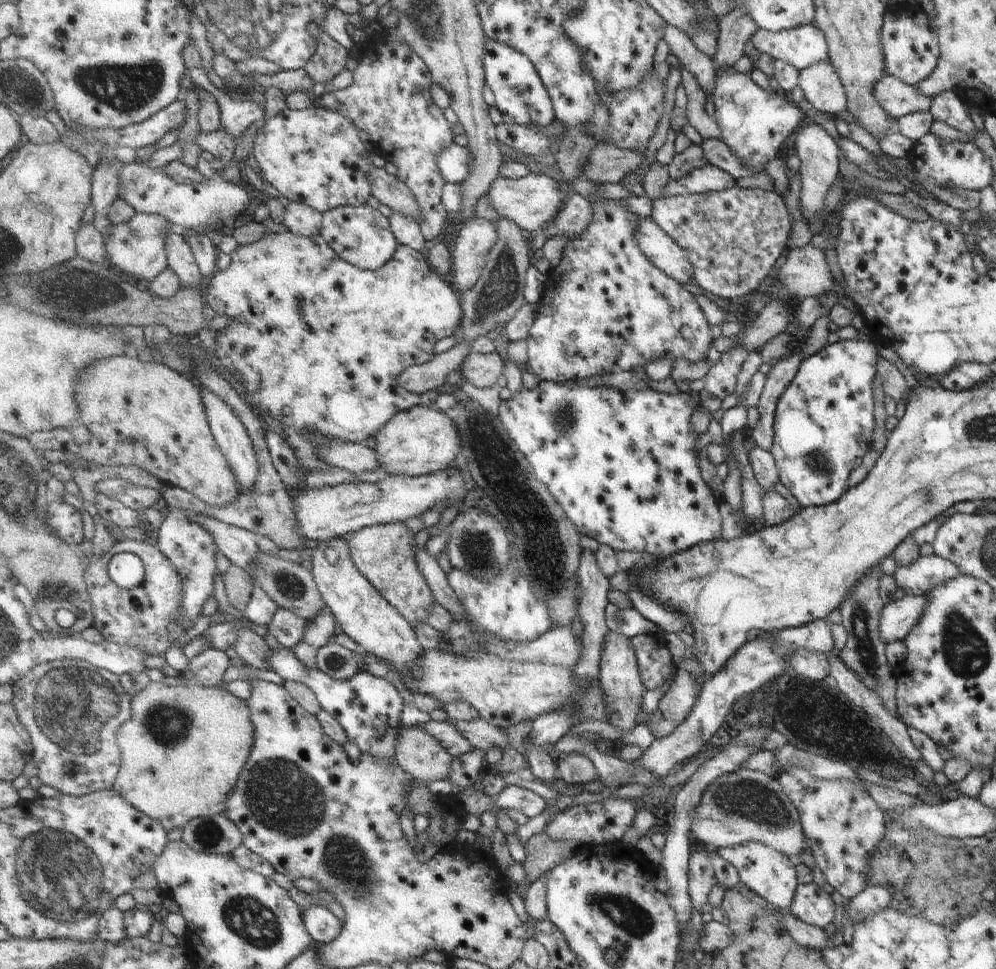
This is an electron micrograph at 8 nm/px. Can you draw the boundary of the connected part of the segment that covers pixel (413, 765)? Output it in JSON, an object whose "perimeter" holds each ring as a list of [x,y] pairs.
{"perimeter":[[[416,725],[401,731],[395,760],[414,780],[431,784],[449,778],[454,758],[433,734]]]}

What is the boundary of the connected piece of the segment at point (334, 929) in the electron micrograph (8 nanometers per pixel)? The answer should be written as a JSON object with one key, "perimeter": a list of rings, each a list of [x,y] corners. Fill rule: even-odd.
{"perimeter":[[[310,906],[305,909],[305,926],[316,943],[329,944],[339,938],[345,923],[325,906]]]}

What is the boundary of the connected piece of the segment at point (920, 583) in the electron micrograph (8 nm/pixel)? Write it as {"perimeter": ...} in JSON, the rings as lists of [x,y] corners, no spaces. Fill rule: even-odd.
{"perimeter":[[[935,554],[927,556],[917,556],[915,562],[909,566],[897,565],[893,570],[893,580],[895,586],[904,592],[913,596],[927,594],[933,586],[945,584],[947,580],[959,576],[960,572],[957,566]]]}

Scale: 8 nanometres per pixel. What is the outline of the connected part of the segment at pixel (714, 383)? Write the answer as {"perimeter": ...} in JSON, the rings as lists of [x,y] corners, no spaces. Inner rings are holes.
{"perimeter":[[[741,346],[729,348],[729,352],[720,354],[719,359],[712,363],[708,372],[702,377],[703,389],[711,398],[722,400],[733,392],[735,376],[749,351]]]}

